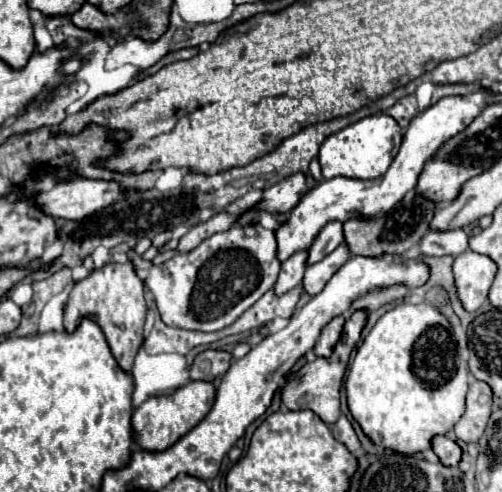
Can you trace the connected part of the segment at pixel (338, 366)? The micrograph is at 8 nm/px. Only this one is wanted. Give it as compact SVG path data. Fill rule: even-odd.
M356 311L354 317L350 321L346 321L344 331L340 335L340 341L336 343L332 355L328 359L318 357L312 363L306 363L302 369L290 373L286 377L286 387L282 387L280 395L282 395L282 403L290 409L290 411L300 411L300 409L312 409L326 425L334 425L340 417L340 387L342 387L342 377L350 359L350 353L356 345L356 341L360 339L360 331L366 323L366 313L364 311Z

